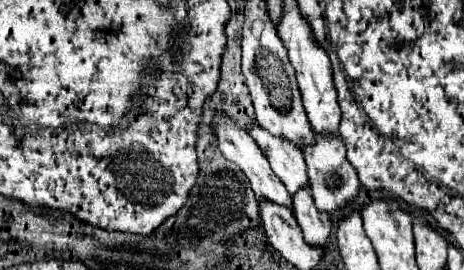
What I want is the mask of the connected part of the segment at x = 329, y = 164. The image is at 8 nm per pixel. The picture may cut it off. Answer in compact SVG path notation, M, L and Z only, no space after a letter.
M318 136L318 144L314 144L314 148L306 148L304 160L308 164L310 194L320 212L334 214L336 210L354 202L354 198L360 192L360 182L358 182L358 176L356 176L352 164L346 158L346 146L342 144L340 136L330 136L330 140Z

